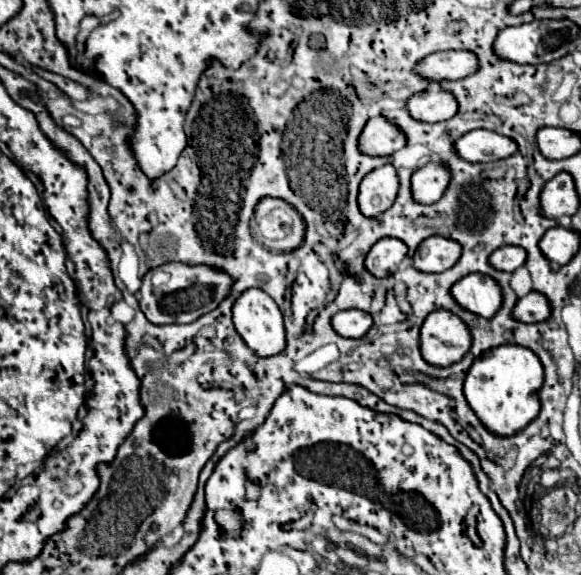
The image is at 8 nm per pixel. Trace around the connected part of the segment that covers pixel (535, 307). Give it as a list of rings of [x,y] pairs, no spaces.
[[[531,291],[529,295],[521,297],[513,309],[513,317],[523,323],[537,323],[549,317],[549,301],[545,301],[543,293]]]

